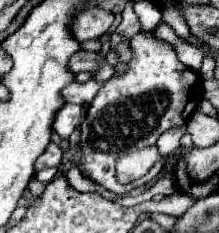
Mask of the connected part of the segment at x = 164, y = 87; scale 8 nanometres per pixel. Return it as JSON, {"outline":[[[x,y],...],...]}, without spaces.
{"outline":[[[147,32],[135,34],[129,44],[133,48],[133,60],[129,62],[129,70],[103,84],[87,110],[87,118],[81,124],[79,140],[83,174],[117,196],[123,196],[139,186],[153,182],[161,172],[161,164],[157,162],[143,178],[123,186],[115,178],[117,154],[121,156],[125,152],[141,150],[145,146],[155,144],[159,134],[173,126],[185,124],[187,118],[195,112],[199,100],[203,100],[201,74],[183,66],[177,60],[177,54],[171,44]]]}

